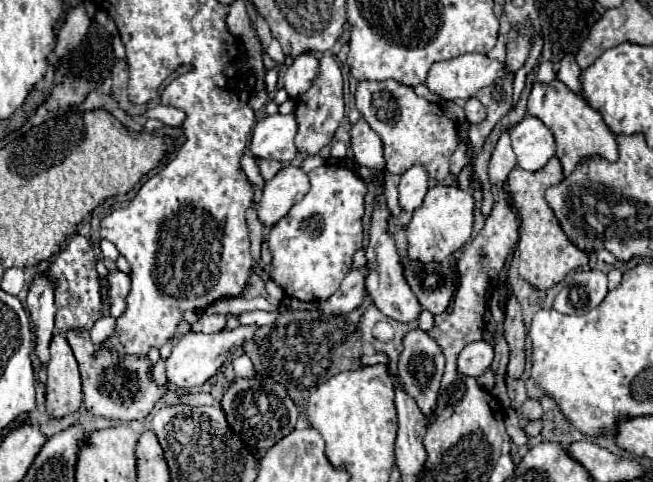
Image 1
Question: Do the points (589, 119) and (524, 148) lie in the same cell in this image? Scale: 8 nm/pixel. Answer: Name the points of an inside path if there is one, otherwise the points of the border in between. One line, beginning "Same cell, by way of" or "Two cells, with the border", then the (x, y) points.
Two cells, with the border (526, 115), (539, 118), (551, 130), (555, 137), (556, 156)

